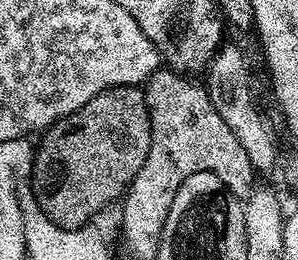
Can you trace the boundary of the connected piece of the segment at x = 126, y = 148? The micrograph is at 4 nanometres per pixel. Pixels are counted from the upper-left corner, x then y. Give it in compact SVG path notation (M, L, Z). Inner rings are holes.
M141 86L109 87L102 91L88 105L64 116L51 127L45 128L42 144L37 144L32 172L34 196L44 214L59 227L77 229L91 222L93 215L98 215L110 202L121 200L126 189L140 173L148 157L152 141L150 128L150 110L146 104L146 92Z

